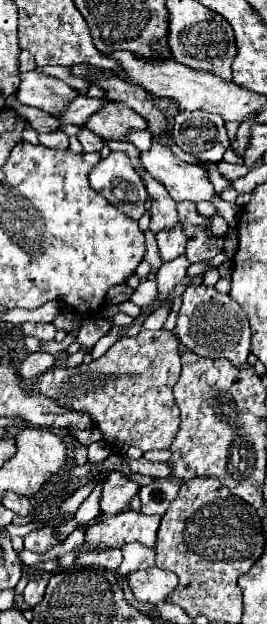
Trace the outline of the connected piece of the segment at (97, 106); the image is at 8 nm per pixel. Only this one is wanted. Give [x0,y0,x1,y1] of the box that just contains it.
[57,96,109,126]

